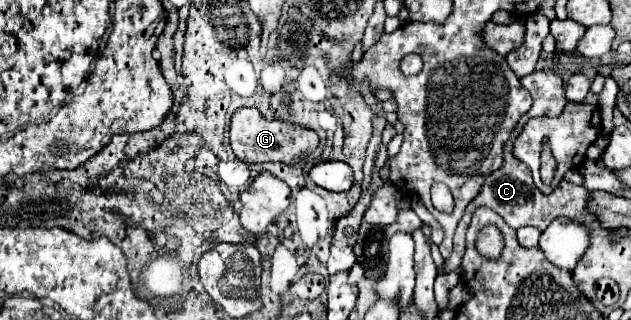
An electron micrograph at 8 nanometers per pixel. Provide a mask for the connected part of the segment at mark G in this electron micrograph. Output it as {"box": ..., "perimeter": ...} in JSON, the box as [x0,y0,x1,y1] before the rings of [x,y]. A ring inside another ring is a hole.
{"box":[230,108,318,164],"perimeter":[[[240,108],[232,116],[230,124],[232,152],[246,164],[254,162],[284,162],[296,164],[300,158],[312,154],[318,146],[318,134],[300,124],[292,124],[280,118],[266,118],[256,108]]]}

